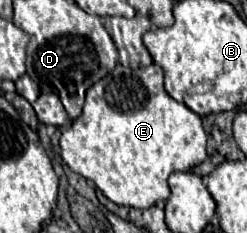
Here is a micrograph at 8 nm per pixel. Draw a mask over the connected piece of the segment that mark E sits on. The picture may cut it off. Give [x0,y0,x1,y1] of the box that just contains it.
[61,64,207,208]

